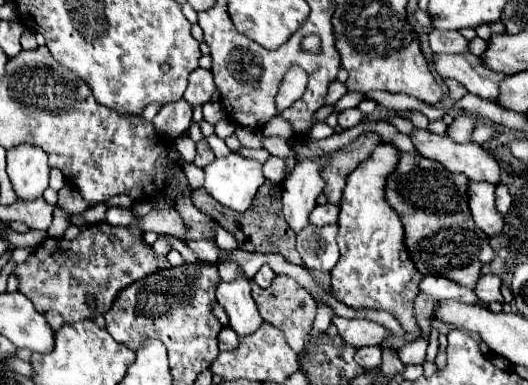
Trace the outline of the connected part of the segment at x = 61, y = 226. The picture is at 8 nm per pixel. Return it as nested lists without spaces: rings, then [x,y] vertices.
[[[55,207],[48,235],[54,237],[54,239],[60,239],[70,225],[72,225],[72,221],[70,221],[69,213],[59,207]]]

